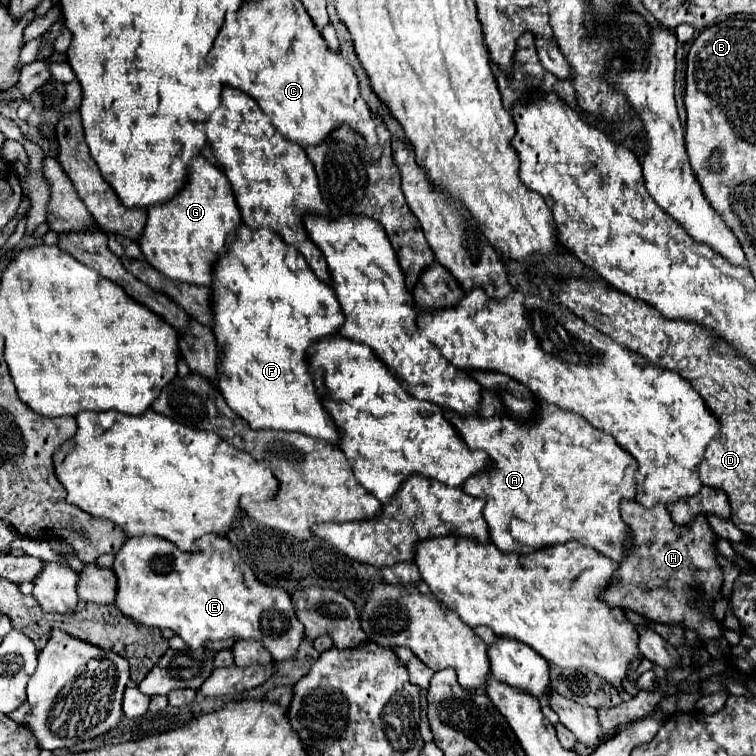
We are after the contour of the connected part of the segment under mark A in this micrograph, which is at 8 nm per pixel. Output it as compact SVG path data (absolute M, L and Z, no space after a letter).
M482 389L482 417L466 417L466 421L462 421L462 417L454 417L454 413L446 413L446 409L442 409L446 421L458 429L464 443L470 449L488 453L490 457L490 469L468 477L462 489L472 497L482 497L486 501L484 519L488 523L490 539L500 551L532 553L546 545L576 539L614 561L622 561L622 541L628 537L628 525L624 525L620 517L620 501L634 499L636 495L634 473L638 463L630 457L630 453L620 449L608 433L594 429L578 413L542 399L538 405L542 405L542 421L538 421L538 425L518 425L518 421L510 419L506 409L502 409L502 401L498 401L490 389Z

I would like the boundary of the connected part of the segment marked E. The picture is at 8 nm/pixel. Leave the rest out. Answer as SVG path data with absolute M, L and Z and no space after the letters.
M212 533L202 537L198 553L184 553L174 543L162 537L128 537L120 551L114 555L112 569L118 577L116 607L126 617L148 627L172 629L186 641L190 649L198 649L206 641L222 641L236 637L262 641L264 647L270 651L272 659L278 663L296 657L296 651L302 643L304 627L296 619L290 595L284 589L260 583L226 537L218 537Z

